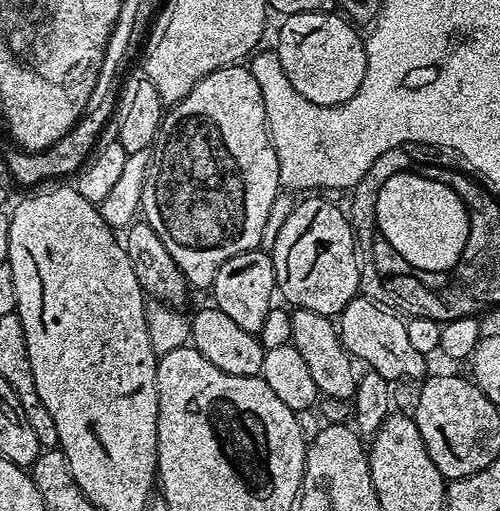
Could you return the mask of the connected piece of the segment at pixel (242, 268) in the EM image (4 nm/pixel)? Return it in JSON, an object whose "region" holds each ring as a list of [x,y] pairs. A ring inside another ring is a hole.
{"region":[[[258,248],[239,252],[239,256],[231,256],[219,272],[215,272],[215,280],[211,287],[212,305],[219,312],[223,312],[234,324],[239,324],[243,332],[251,332],[260,335],[263,328],[263,320],[267,320],[267,312],[275,305],[275,291],[277,290],[277,277],[273,271],[272,253]]]}

